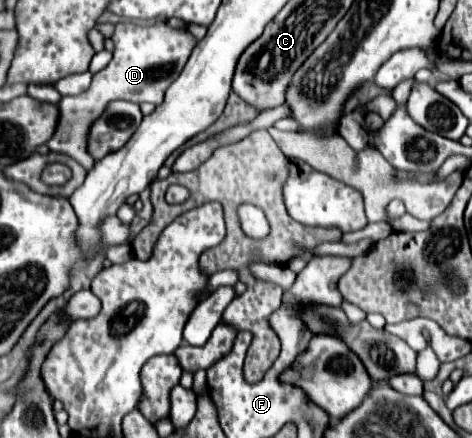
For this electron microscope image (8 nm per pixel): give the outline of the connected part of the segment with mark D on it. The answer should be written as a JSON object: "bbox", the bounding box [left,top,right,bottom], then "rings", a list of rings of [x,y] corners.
{"bbox":[48,22,196,172],"rings":[[[130,22],[116,24],[112,42],[116,46],[114,58],[104,70],[94,74],[92,86],[78,96],[64,96],[60,100],[58,128],[48,142],[48,148],[52,152],[70,156],[72,160],[80,162],[86,168],[86,172],[92,170],[94,166],[94,160],[86,150],[88,126],[92,126],[92,122],[104,112],[108,102],[128,100],[134,104],[142,104],[142,102],[160,104],[164,100],[166,88],[180,76],[180,70],[184,68],[190,52],[196,46],[196,38],[186,28],[172,28],[162,22],[156,22],[152,26],[136,26]]]}

